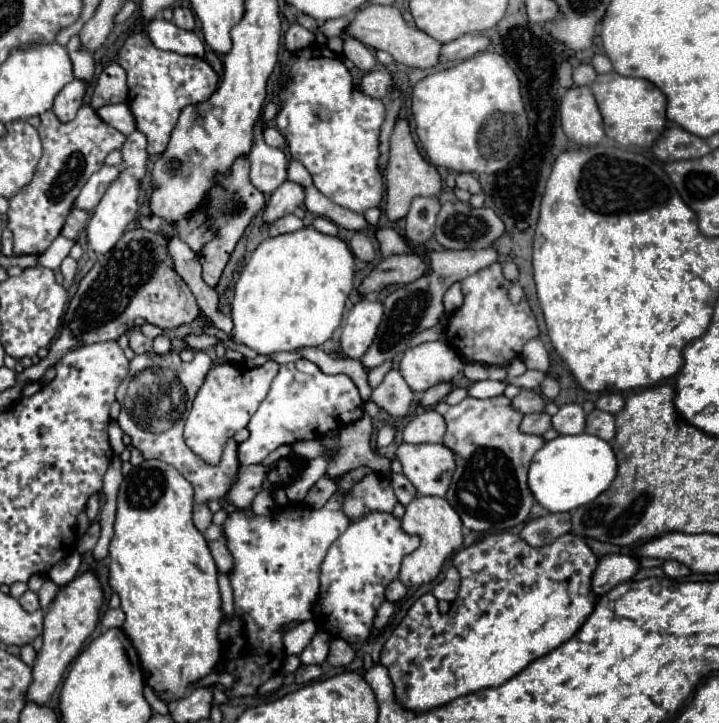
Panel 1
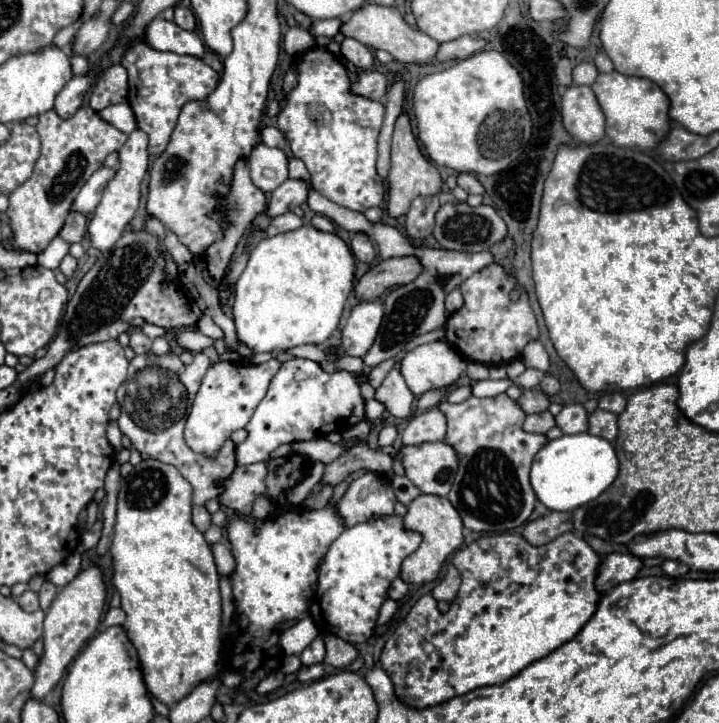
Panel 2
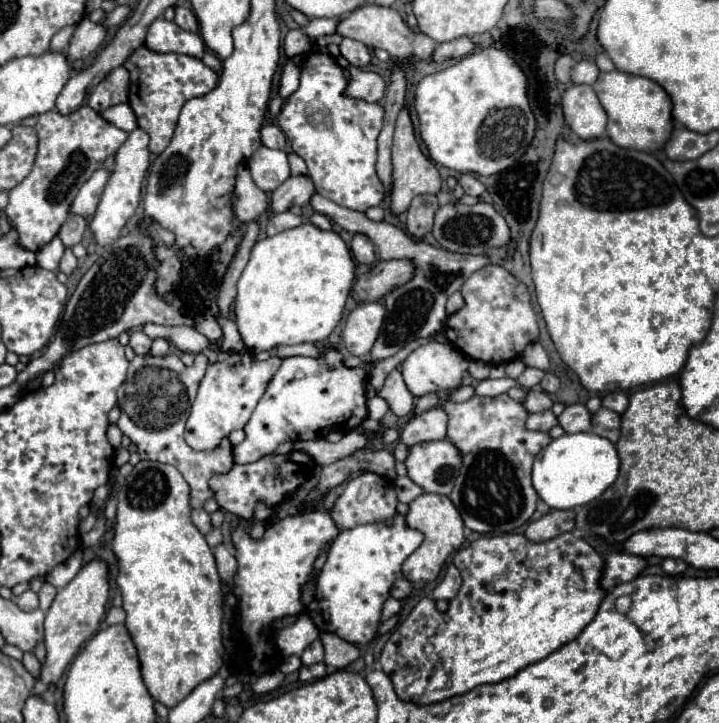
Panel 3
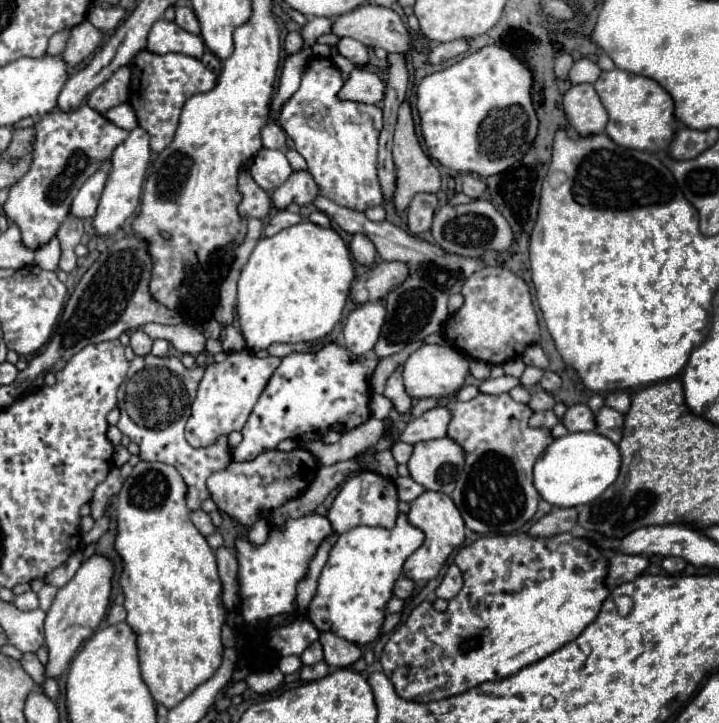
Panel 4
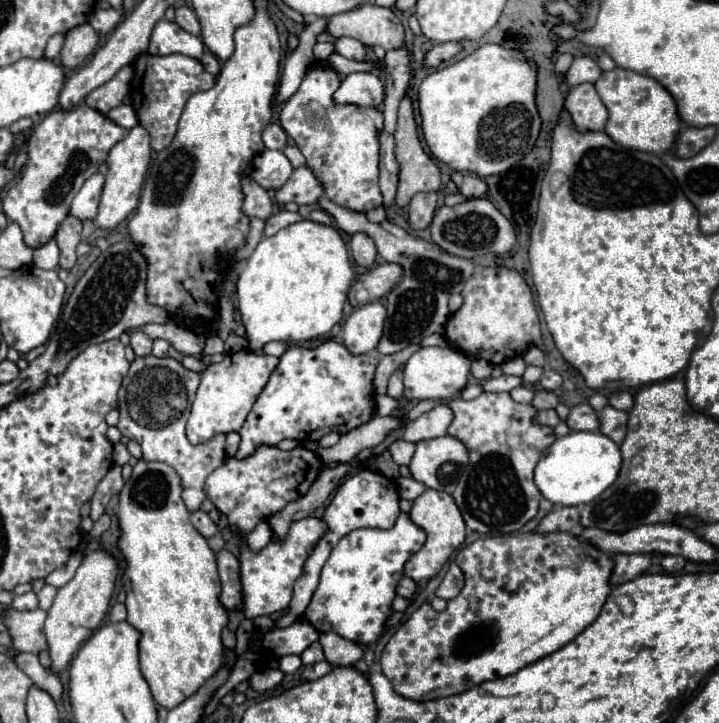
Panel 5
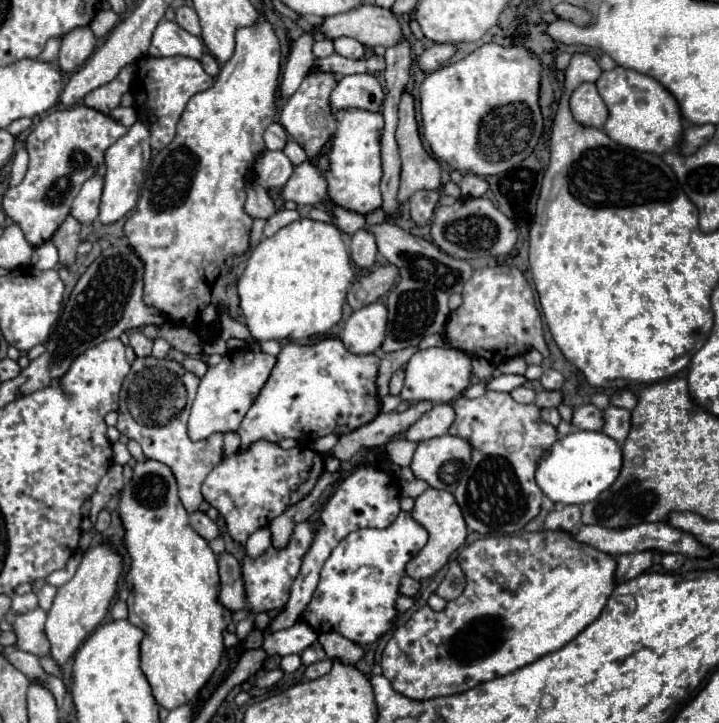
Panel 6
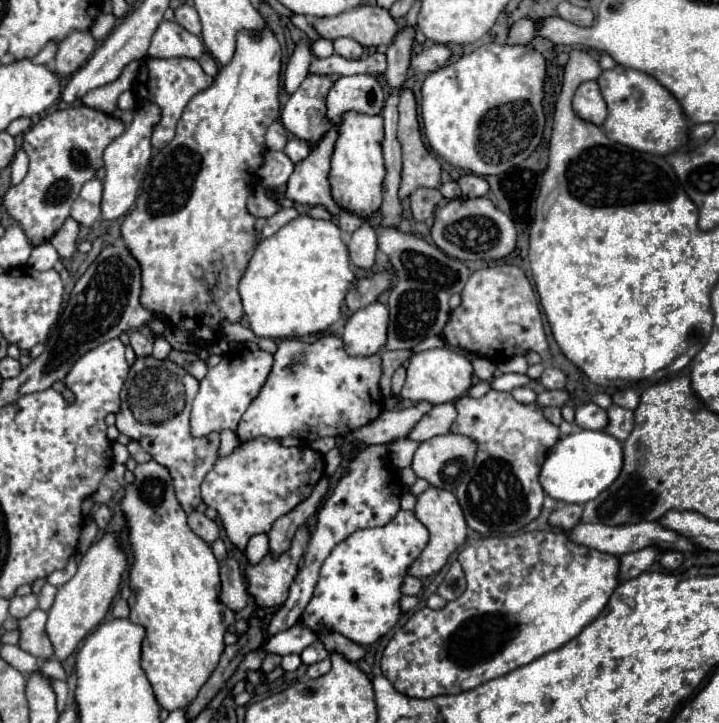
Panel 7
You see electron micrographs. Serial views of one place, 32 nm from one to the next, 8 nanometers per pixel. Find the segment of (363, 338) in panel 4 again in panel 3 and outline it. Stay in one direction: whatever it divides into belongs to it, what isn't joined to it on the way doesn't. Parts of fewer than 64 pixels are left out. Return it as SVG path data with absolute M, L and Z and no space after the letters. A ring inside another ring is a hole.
M380 302L358 304L346 318L346 326L342 330L346 350L354 356L366 356L376 342L382 322L384 306Z

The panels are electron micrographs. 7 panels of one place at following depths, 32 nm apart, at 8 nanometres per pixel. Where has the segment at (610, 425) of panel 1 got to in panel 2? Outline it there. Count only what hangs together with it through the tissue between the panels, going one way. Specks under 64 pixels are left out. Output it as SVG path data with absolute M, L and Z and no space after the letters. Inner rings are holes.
M596 410L590 414L590 432L596 436L604 436L606 440L618 438L618 414L608 410Z

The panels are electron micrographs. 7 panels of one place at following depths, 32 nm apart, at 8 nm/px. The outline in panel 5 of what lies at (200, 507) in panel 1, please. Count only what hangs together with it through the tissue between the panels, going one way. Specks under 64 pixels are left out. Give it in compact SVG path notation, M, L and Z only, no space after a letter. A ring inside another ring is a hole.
M202 510L192 512L192 514L190 514L190 522L192 522L192 526L194 526L204 538L212 538L212 536L218 534L218 526L216 526L216 524L210 520L210 516L208 516L206 512L202 512Z

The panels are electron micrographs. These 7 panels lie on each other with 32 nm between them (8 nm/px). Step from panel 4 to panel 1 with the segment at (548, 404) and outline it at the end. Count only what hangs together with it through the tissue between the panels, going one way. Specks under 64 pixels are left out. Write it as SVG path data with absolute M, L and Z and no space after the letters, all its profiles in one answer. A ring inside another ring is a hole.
M522 390L514 400L512 406L516 410L520 410L522 414L532 414L532 412L544 412L546 408L546 398L536 390ZM538 396L538 398L536 398Z

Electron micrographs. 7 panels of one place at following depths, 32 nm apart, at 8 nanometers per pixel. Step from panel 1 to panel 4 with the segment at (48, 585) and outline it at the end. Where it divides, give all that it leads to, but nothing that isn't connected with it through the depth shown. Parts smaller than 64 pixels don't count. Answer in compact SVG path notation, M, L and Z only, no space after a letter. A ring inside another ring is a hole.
M44 584L42 590L38 592L38 598L40 598L40 608L46 612L50 606L52 606L52 600L56 596L56 588L50 586L50 584Z

